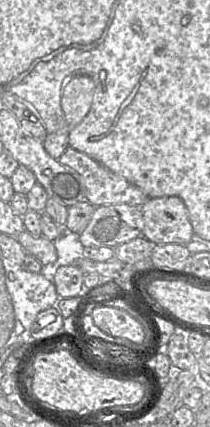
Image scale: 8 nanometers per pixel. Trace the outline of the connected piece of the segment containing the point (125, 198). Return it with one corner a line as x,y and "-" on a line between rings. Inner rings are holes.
67,147
58,160
81,175
85,186
85,199
94,206
105,204
142,206
147,199
152,199
125,178
72,147

